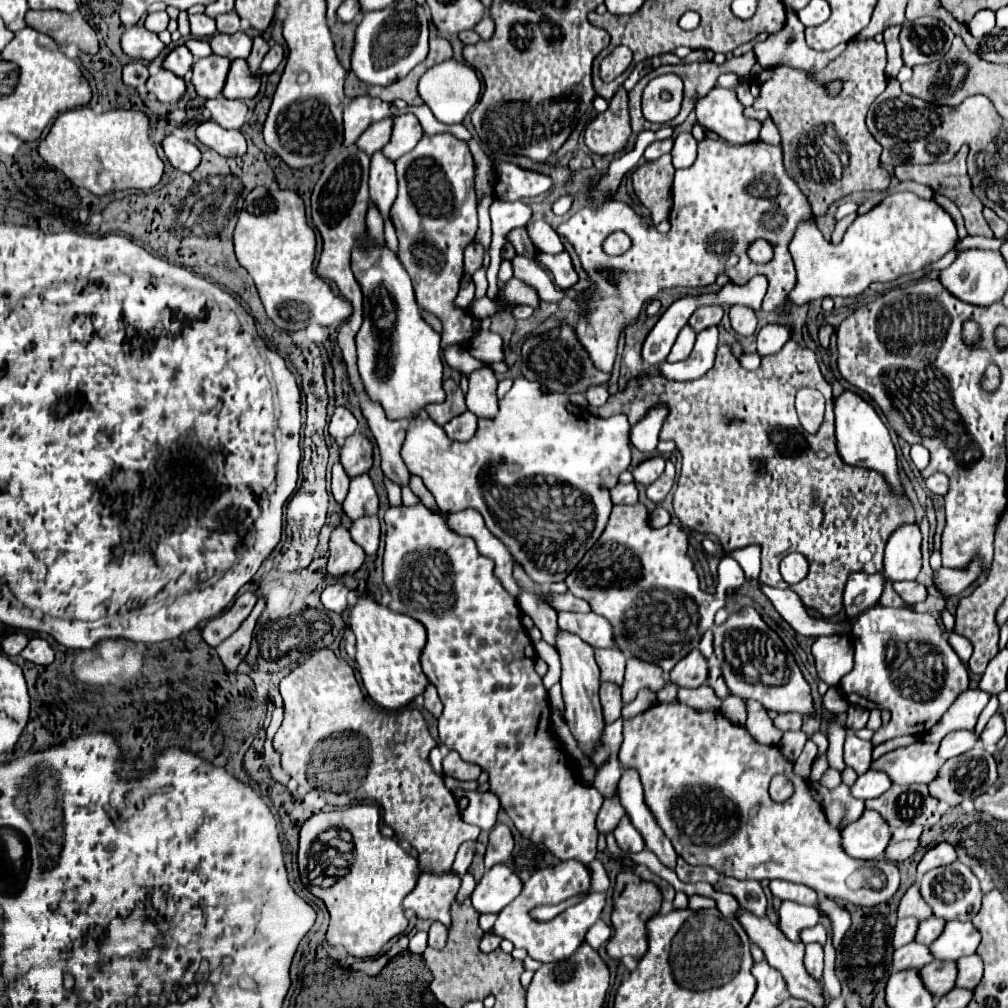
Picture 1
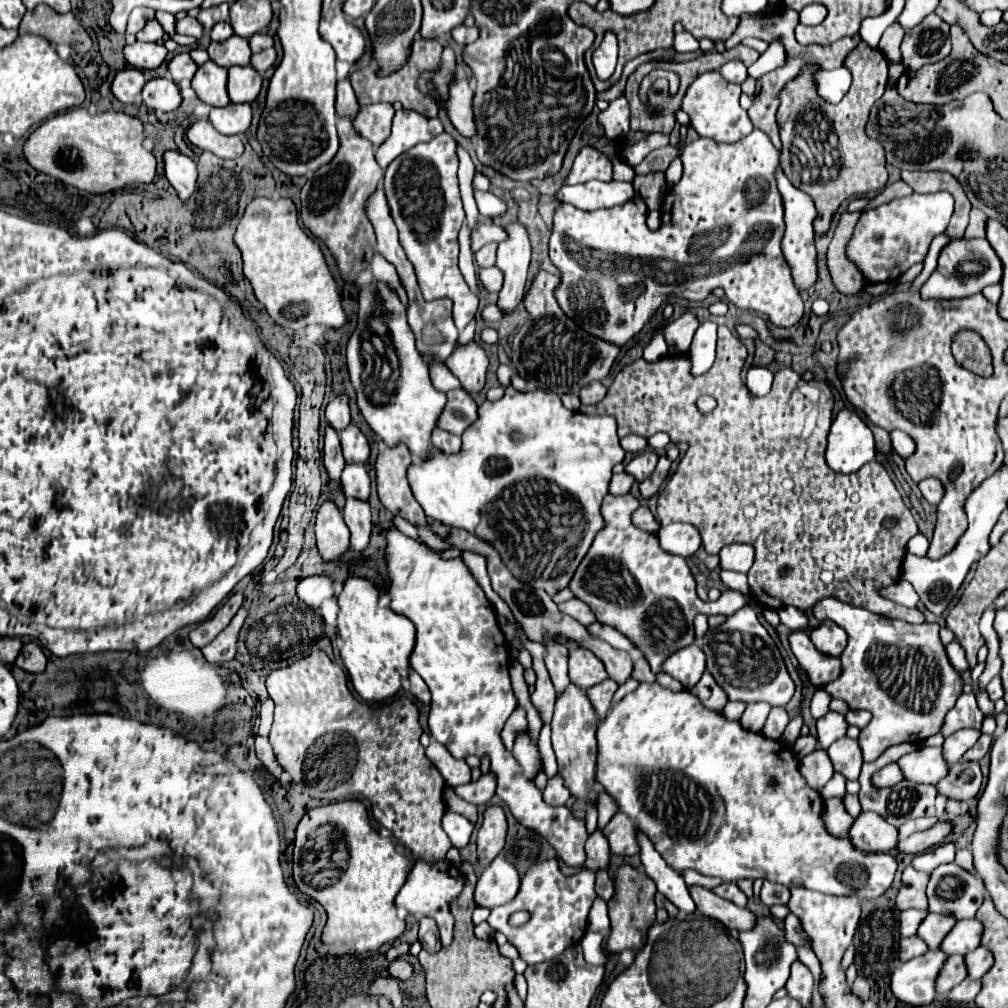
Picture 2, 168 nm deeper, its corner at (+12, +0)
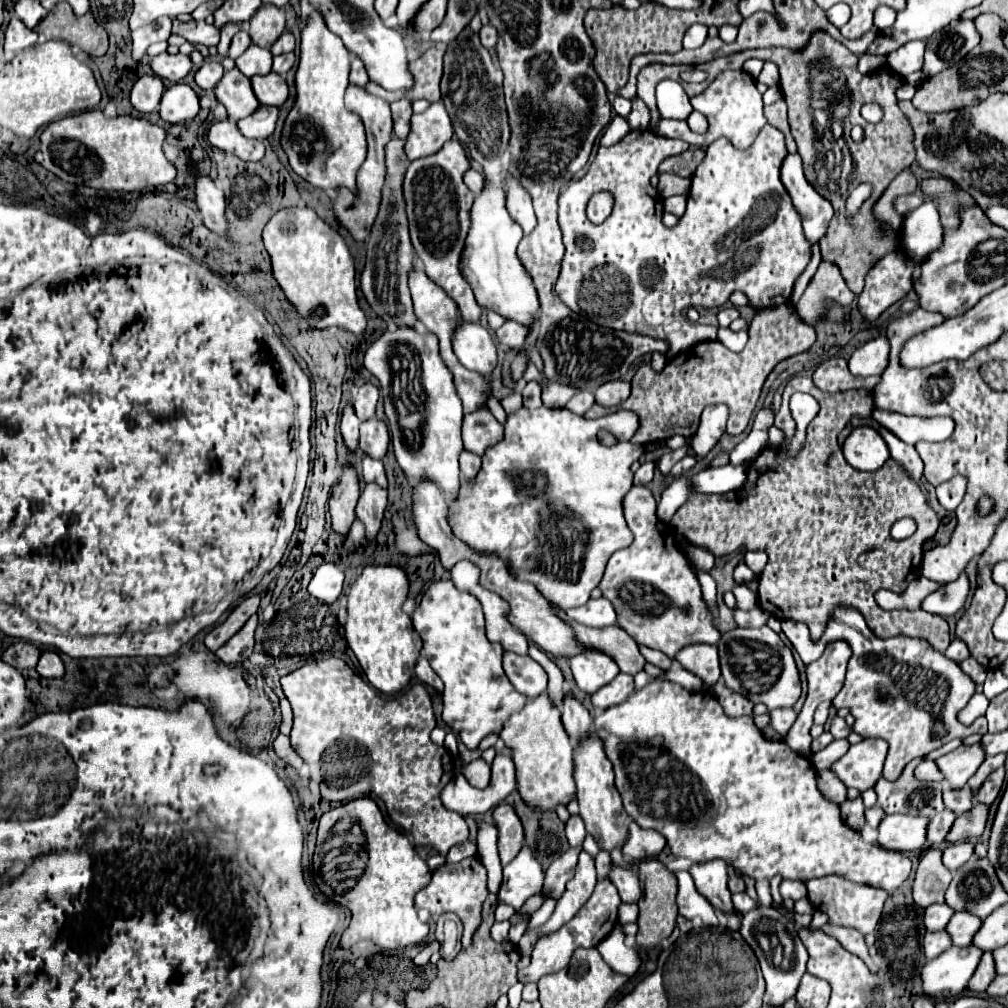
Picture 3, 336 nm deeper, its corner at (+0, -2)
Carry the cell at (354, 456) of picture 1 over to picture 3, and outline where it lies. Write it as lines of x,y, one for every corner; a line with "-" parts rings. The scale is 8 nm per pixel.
369,419
361,423
361,437
359,437
359,449
365,455
371,455
373,459
383,459
389,445
389,429
379,419

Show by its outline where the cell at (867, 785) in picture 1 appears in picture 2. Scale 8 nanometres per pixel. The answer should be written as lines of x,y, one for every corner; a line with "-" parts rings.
891,763
891,765
883,767
879,773
875,773
875,785
891,787
891,785
897,785
899,781
903,781
903,771
897,763

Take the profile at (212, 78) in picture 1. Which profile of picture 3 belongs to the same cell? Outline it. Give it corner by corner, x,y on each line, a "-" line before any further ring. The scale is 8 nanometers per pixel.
239,69
225,71
223,79
215,87
215,97
225,105
229,119
233,121
251,115
251,111
259,107
259,101
251,89
251,81

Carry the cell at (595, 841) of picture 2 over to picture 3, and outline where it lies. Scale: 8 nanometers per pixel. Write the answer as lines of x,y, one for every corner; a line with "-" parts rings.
611,863
609,881
617,887
621,901
637,903
637,899
639,899
639,895
641,895
641,889
639,889
637,875
635,875
631,869
625,869
625,867
619,867
619,865

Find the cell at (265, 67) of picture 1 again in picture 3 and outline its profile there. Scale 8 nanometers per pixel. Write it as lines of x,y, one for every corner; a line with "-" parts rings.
293,53
291,55
277,55
277,57
273,57
273,71
279,75
285,75
293,67
293,63
295,63

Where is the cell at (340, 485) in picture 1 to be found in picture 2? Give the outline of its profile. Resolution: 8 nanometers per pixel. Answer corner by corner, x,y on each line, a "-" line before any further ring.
329,425
325,429
325,455
323,455
323,461
325,461
325,469
329,473
329,479
339,481
341,471
345,467
345,459
343,459
341,445
339,445
339,433
335,433
335,429
329,427

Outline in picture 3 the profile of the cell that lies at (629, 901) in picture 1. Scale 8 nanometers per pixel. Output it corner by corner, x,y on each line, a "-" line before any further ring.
655,859
643,861
639,865
639,879
643,883
643,895
639,899
639,931
637,931
637,947
655,947
663,939
667,939
675,927
675,917
677,917
677,903
675,903
675,893
677,893
677,879
671,871
665,869

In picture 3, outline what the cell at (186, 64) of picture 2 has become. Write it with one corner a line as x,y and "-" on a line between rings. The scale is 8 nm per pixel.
205,61
195,71
195,81
201,89
213,89
221,77
223,77
223,67
219,61

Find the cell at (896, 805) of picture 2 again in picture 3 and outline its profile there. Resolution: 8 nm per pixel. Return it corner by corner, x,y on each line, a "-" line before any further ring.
913,759
905,765
903,775
895,779
895,783
887,779
879,779
875,785
877,793
877,805
887,813
903,813
903,815
915,815
915,817
931,817
935,813
941,813
945,809
941,793
941,783
923,783
913,777
913,769
917,767
921,759

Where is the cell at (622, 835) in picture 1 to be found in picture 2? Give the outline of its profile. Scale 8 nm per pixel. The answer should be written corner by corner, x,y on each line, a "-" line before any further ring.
615,813
607,827
603,829
603,835
609,841
613,855
637,855
637,825
623,813

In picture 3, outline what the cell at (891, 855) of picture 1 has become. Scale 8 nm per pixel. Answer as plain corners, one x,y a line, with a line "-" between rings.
977,803
971,811
959,815
951,827
951,831
945,835
945,843
955,843
955,841
967,841
973,837
981,837
987,821
987,805

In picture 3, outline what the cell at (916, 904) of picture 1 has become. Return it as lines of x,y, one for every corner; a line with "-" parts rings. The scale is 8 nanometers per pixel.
931,849
925,853
917,867
913,883
913,899
917,907
943,903
943,895
951,883
951,871
941,863
941,851

